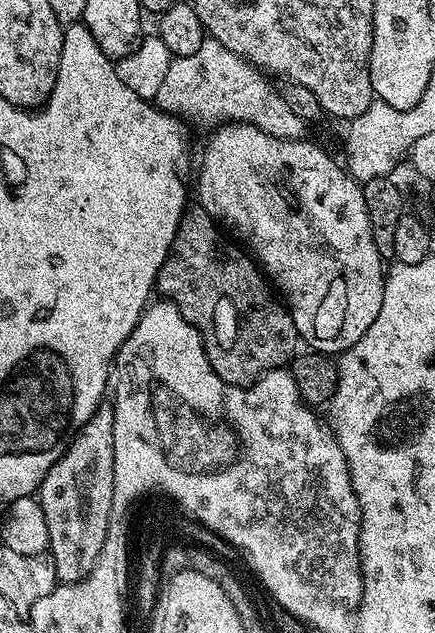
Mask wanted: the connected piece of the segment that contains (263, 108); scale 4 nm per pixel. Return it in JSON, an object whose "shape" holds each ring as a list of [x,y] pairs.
{"shape":[[[208,37],[191,56],[171,58],[152,102],[160,111],[202,125],[212,124],[214,127],[221,119],[239,121],[251,123],[262,132],[282,140],[305,138],[307,123],[290,110],[277,86],[269,81],[272,82],[265,72]]]}

